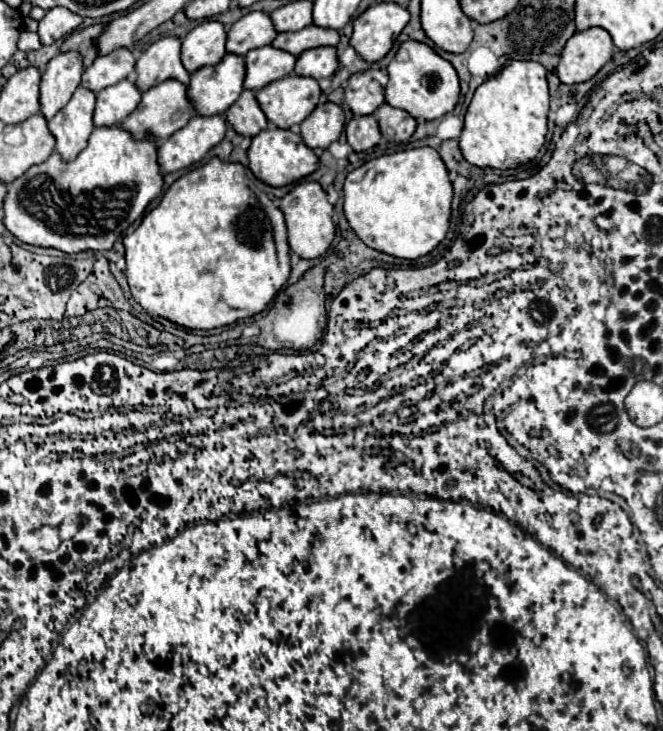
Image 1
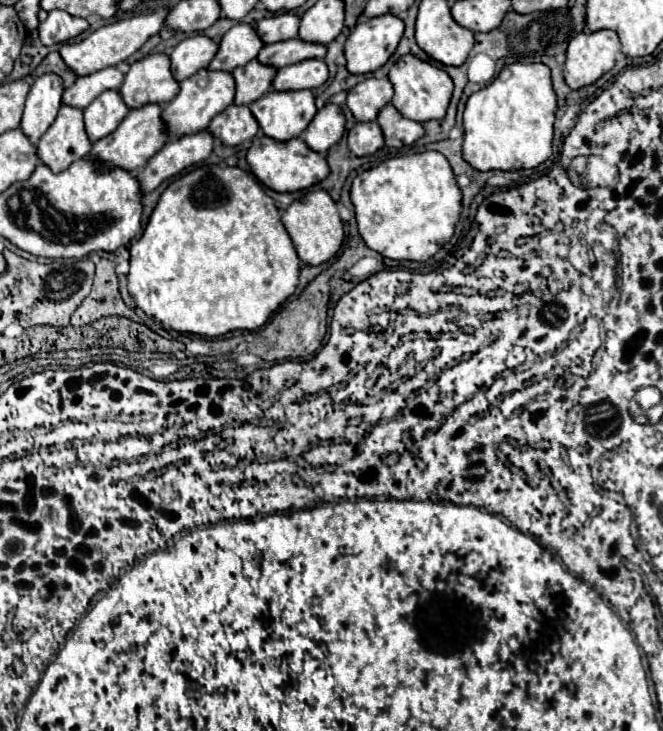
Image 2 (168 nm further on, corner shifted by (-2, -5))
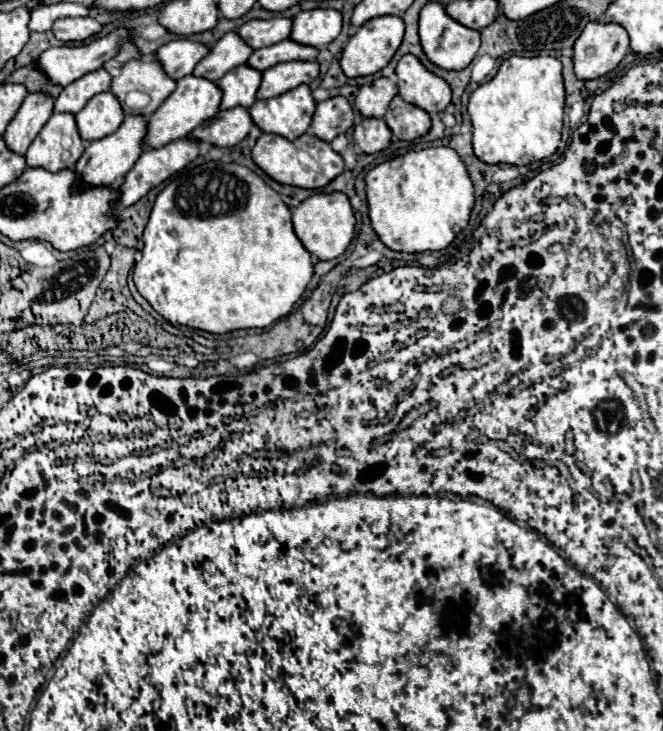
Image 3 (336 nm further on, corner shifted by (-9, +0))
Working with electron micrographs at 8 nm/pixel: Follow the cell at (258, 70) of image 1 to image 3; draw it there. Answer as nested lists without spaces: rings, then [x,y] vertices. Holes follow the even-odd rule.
[[[240,65],[228,71],[222,79],[216,81],[216,85],[222,91],[220,109],[232,109],[236,105],[248,109],[256,101],[260,77],[262,73],[256,73],[256,69],[248,69],[248,65]]]

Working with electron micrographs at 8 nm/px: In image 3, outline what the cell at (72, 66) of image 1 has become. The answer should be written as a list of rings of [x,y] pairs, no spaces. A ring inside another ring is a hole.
[[[30,93],[14,119],[8,123],[4,131],[4,143],[12,153],[24,155],[38,131],[46,125],[52,115],[54,99],[44,93]]]

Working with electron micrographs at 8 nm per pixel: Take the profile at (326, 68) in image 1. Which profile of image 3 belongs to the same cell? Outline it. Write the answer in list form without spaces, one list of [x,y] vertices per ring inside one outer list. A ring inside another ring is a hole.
[[[288,61],[274,65],[262,73],[262,83],[258,87],[256,99],[278,97],[302,83],[312,83],[318,77],[316,61]]]

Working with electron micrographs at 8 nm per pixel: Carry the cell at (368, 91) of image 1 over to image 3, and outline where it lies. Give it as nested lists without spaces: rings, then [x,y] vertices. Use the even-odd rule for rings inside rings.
[[[386,77],[362,85],[356,95],[356,109],[364,117],[384,117],[390,101],[398,95],[398,85]]]

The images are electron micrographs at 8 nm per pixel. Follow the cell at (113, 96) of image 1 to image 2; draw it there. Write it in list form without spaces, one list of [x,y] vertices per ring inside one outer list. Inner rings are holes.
[[[107,90],[101,96],[97,96],[83,112],[89,140],[95,144],[97,140],[111,134],[127,116],[127,112],[129,112],[129,106],[121,98],[121,92]]]

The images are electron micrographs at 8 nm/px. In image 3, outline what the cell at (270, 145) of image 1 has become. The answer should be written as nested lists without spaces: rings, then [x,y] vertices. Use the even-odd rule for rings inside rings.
[[[262,133],[252,147],[252,161],[274,181],[282,185],[294,185],[302,189],[320,189],[328,185],[334,177],[338,177],[344,171],[342,157],[330,147],[330,143],[304,133],[296,141],[288,141],[280,135],[268,135]]]

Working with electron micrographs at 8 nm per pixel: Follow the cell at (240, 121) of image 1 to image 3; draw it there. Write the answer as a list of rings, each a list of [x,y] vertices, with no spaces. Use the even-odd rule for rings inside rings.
[[[234,107],[218,111],[216,117],[198,125],[190,135],[196,141],[206,141],[216,147],[234,147],[248,135],[252,125],[250,113],[244,107]]]

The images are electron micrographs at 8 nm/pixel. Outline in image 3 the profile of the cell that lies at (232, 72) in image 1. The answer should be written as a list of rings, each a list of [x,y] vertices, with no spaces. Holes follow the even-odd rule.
[[[194,75],[182,77],[180,81],[176,81],[174,93],[148,117],[144,143],[146,147],[158,149],[176,139],[184,139],[192,133],[192,129],[196,129],[196,125],[200,125],[206,119],[212,119],[218,113],[218,109],[220,109],[220,89],[216,87],[216,83]]]

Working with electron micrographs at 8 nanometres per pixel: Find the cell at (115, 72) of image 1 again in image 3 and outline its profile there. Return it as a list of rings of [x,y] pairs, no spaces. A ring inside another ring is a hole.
[[[104,69],[86,73],[84,77],[72,81],[62,89],[62,93],[56,97],[54,113],[78,113],[94,95],[108,91],[110,75]]]

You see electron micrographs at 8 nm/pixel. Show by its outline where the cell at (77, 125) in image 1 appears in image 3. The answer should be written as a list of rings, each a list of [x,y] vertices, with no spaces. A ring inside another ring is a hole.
[[[54,113],[48,123],[42,127],[42,131],[36,135],[32,145],[28,147],[24,159],[28,167],[42,167],[46,171],[62,171],[62,169],[72,169],[80,155],[84,153],[86,143],[80,139],[76,121],[72,113]]]

